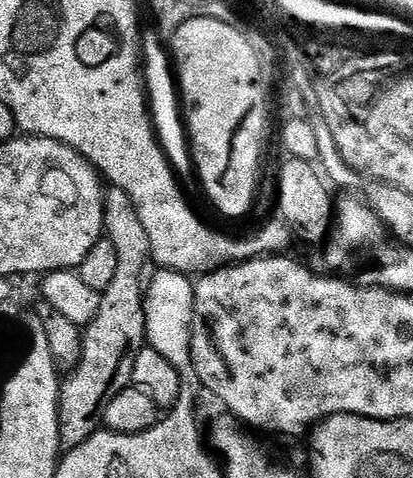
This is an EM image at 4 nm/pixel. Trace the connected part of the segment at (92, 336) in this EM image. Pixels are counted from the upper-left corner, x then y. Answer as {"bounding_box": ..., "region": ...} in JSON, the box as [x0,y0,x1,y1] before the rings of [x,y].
{"bounding_box":[59,187,151,450],"region":[[[108,187],[103,193],[103,231],[105,239],[113,242],[117,253],[117,271],[113,277],[113,283],[109,290],[101,293],[101,310],[97,310],[97,318],[83,329],[83,349],[81,350],[81,362],[60,383],[59,386],[59,447],[70,450],[81,446],[100,431],[105,406],[121,394],[131,384],[133,374],[133,362],[137,362],[137,354],[145,346],[146,326],[145,310],[143,309],[143,293],[145,291],[145,275],[147,264],[151,260],[151,247],[149,246],[149,234],[145,234],[145,225],[137,215],[137,206],[133,206],[133,198],[125,194],[125,190]]]}

